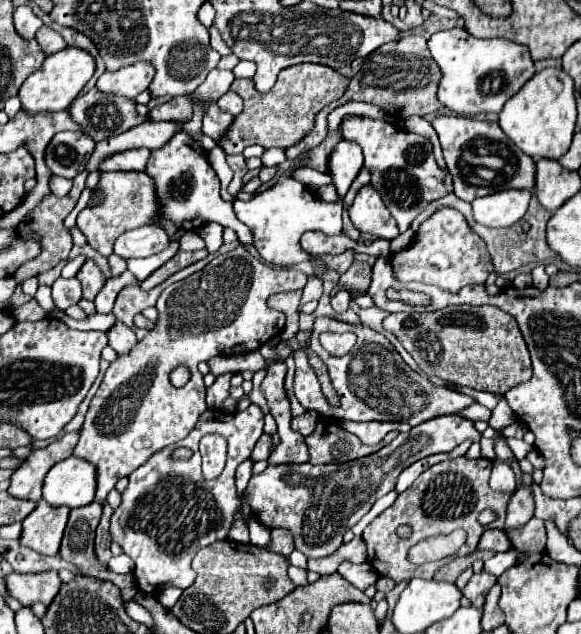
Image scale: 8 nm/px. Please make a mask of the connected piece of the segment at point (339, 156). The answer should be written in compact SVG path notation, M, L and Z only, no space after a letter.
M340 140L330 156L328 162L328 174L332 176L332 184L336 186L336 192L340 198L346 196L350 184L358 176L362 168L362 150L356 142Z

